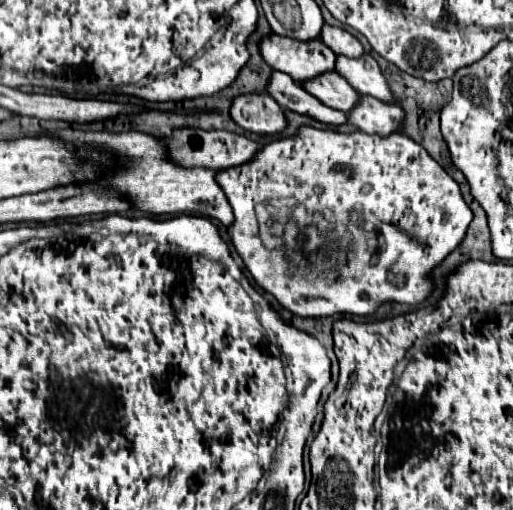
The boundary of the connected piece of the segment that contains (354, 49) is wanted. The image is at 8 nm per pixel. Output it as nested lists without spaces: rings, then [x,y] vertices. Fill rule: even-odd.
[[[324,25],[320,39],[336,53],[336,55],[346,55],[346,57],[360,57],[364,53],[360,41],[350,35],[348,31],[332,25]]]

